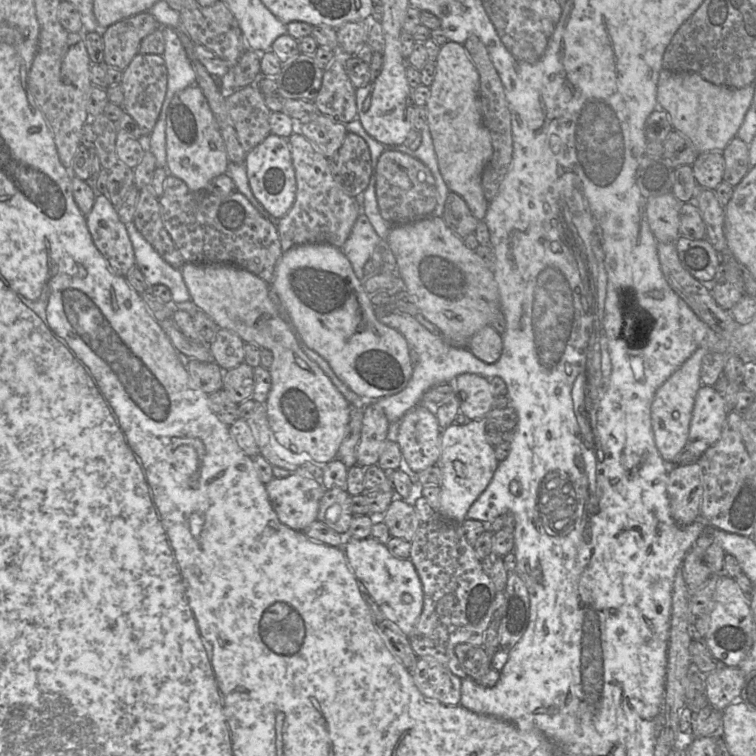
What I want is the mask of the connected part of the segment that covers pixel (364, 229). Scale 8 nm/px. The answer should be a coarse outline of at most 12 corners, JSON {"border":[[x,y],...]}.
{"border":[[360,213],[341,250],[356,277],[381,240]]}

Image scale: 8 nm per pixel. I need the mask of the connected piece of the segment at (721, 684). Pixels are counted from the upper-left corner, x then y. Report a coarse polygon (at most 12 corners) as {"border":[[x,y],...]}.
{"border":[[722,666],[705,676],[709,704],[737,701],[745,674]]}

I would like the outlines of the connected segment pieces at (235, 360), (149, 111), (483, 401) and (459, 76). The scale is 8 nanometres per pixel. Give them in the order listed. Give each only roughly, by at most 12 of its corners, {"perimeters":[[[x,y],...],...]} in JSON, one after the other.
{"perimeters":[[[218,329],[208,346],[226,371],[244,362],[245,342]],[[162,55],[122,71],[122,108],[149,136],[167,90]],[[472,373],[454,380],[459,410],[470,420],[494,407],[490,380]],[[463,44],[440,47],[425,108],[448,189],[484,221],[492,157],[479,74]]]}

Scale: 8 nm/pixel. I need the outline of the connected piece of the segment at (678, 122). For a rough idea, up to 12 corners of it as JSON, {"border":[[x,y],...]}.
{"border":[[662,69],[657,104],[699,153],[737,136],[754,85]]}

